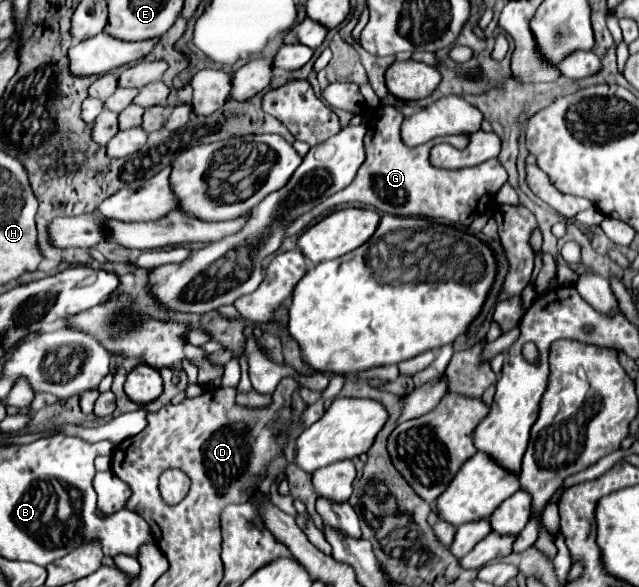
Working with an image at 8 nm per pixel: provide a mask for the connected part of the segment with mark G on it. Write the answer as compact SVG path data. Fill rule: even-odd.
M380 106L372 112L372 118L368 122L368 132L364 136L364 148L366 148L366 160L358 168L356 178L350 186L340 190L338 194L330 196L316 208L312 208L308 214L300 216L296 222L292 222L286 228L286 236L294 236L304 232L312 222L326 216L334 208L346 206L346 204L364 204L372 206L380 212L394 214L394 216L428 216L428 218L444 218L452 224L470 226L476 216L486 210L486 206L492 204L494 196L502 188L502 184L508 180L508 174L504 166L498 162L498 158L492 158L480 166L474 168L462 168L462 170L444 170L434 168L428 160L430 148L434 144L446 142L454 148L462 150L468 144L468 136L446 136L438 140L430 140L430 144L422 144L418 148L410 148L402 144L400 138L400 126L402 126L404 114L396 110L394 106Z

